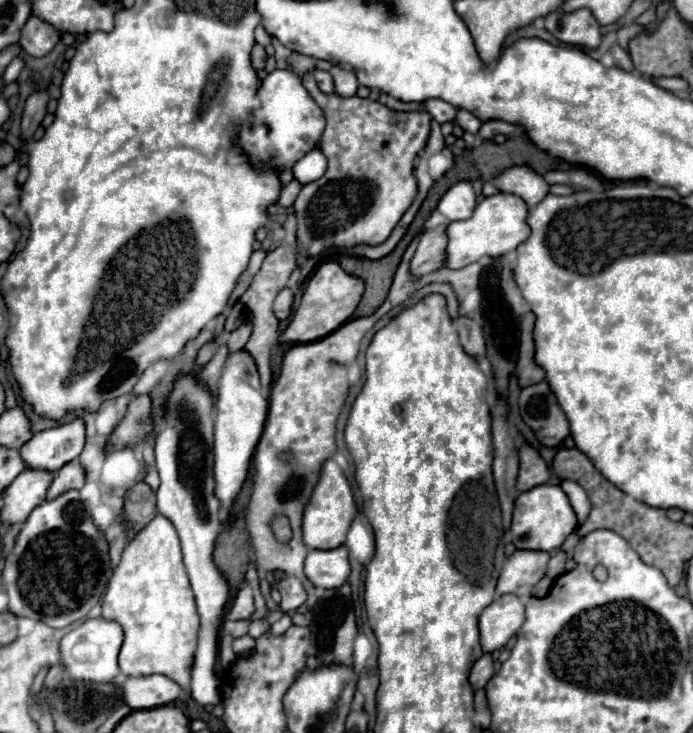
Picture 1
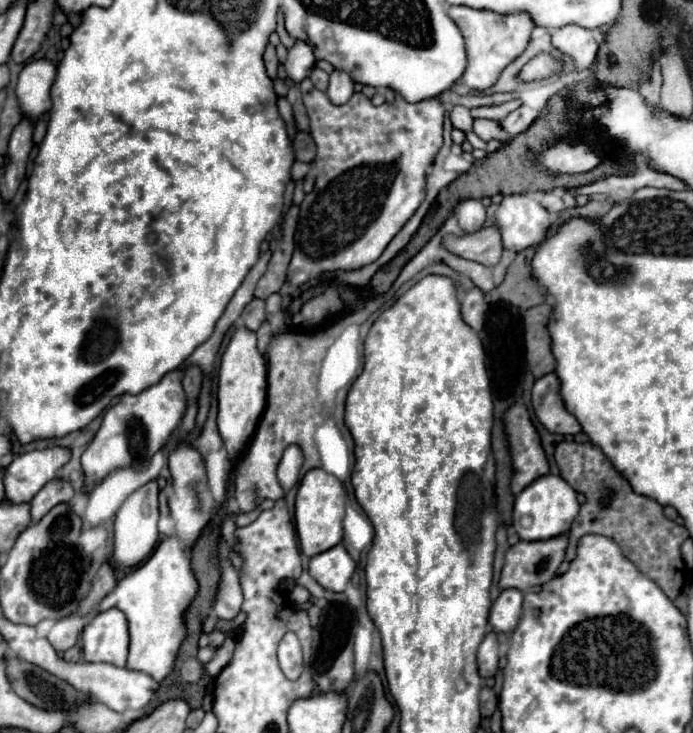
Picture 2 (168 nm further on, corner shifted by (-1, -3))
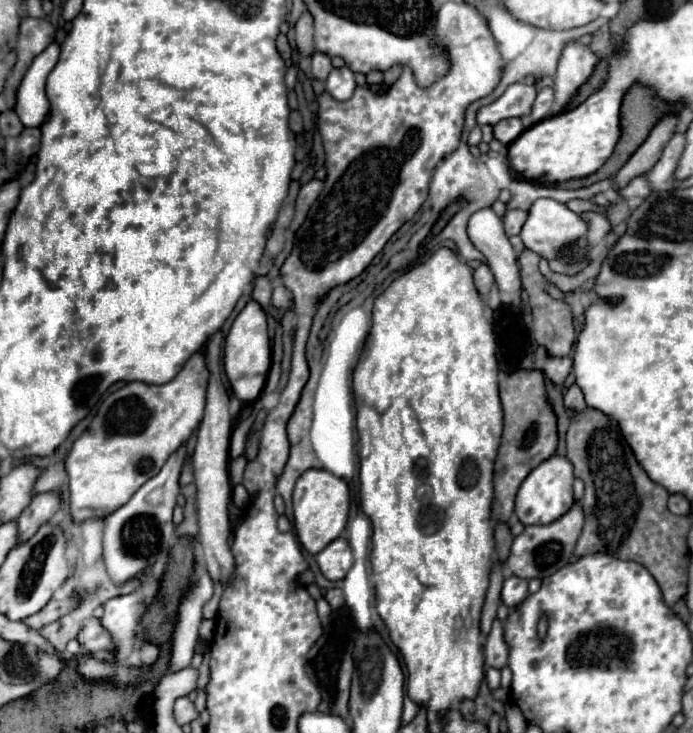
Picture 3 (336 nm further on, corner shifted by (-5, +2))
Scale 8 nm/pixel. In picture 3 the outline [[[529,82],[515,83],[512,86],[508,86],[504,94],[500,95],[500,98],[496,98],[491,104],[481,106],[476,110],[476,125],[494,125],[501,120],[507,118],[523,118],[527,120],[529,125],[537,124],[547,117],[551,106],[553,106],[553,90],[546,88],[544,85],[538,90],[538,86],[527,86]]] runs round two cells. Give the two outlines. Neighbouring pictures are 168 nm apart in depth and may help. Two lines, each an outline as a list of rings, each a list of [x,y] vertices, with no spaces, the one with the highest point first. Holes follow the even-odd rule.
[[[529,82],[508,86],[500,98],[476,110],[476,125],[494,125],[507,118],[527,117],[537,97],[538,86],[527,86]]]
[[[543,85],[539,88],[537,97],[525,120],[527,120],[529,125],[541,122],[541,120],[548,118],[547,114],[550,114],[549,110],[551,110],[551,106],[553,106],[553,90],[551,90],[551,88],[546,88]]]

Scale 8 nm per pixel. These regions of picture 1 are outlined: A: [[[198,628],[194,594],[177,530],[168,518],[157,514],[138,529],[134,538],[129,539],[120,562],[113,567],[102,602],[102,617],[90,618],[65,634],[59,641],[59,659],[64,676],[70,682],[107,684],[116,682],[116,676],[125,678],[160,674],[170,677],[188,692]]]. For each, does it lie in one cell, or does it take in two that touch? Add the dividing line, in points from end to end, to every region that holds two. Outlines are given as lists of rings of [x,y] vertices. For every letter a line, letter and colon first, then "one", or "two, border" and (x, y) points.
A: two, border (100, 617), (112, 620), (121, 627), (123, 638), (116, 659), (121, 675)

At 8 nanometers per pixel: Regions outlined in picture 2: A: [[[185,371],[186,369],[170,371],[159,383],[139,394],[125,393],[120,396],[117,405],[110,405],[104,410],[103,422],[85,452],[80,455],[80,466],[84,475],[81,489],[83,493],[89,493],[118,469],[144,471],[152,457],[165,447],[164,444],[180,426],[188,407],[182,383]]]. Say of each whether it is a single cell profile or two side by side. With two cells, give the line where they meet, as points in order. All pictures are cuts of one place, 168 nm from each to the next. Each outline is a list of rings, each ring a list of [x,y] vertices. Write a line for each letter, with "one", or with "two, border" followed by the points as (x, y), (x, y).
A: one

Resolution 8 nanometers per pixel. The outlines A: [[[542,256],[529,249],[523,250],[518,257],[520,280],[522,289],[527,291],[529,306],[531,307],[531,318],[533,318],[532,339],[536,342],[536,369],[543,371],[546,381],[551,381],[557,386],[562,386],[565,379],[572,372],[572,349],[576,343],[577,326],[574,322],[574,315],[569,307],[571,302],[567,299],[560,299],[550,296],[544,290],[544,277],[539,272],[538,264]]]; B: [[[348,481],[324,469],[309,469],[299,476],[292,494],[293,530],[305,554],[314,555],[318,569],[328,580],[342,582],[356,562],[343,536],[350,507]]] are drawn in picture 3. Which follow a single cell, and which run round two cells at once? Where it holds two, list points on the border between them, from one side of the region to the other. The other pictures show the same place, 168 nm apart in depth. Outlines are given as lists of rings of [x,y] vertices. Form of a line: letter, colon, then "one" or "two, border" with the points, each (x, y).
A: two, border (537, 346), (541, 346), (548, 354), (555, 357), (570, 356)
B: two, border (342, 536), (333, 539), (314, 555)

